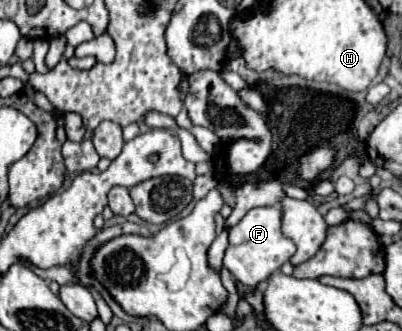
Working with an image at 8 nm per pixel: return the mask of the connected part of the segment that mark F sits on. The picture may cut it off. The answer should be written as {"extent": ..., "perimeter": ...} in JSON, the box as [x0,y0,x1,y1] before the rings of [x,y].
{"extent":[224,206,296,286],"perimeter":[[[264,206],[252,208],[232,230],[230,230],[230,244],[224,254],[224,268],[244,286],[256,286],[266,280],[272,272],[276,272],[290,256],[296,252],[294,242],[286,240],[280,232],[280,218],[282,210],[278,206]]]}

